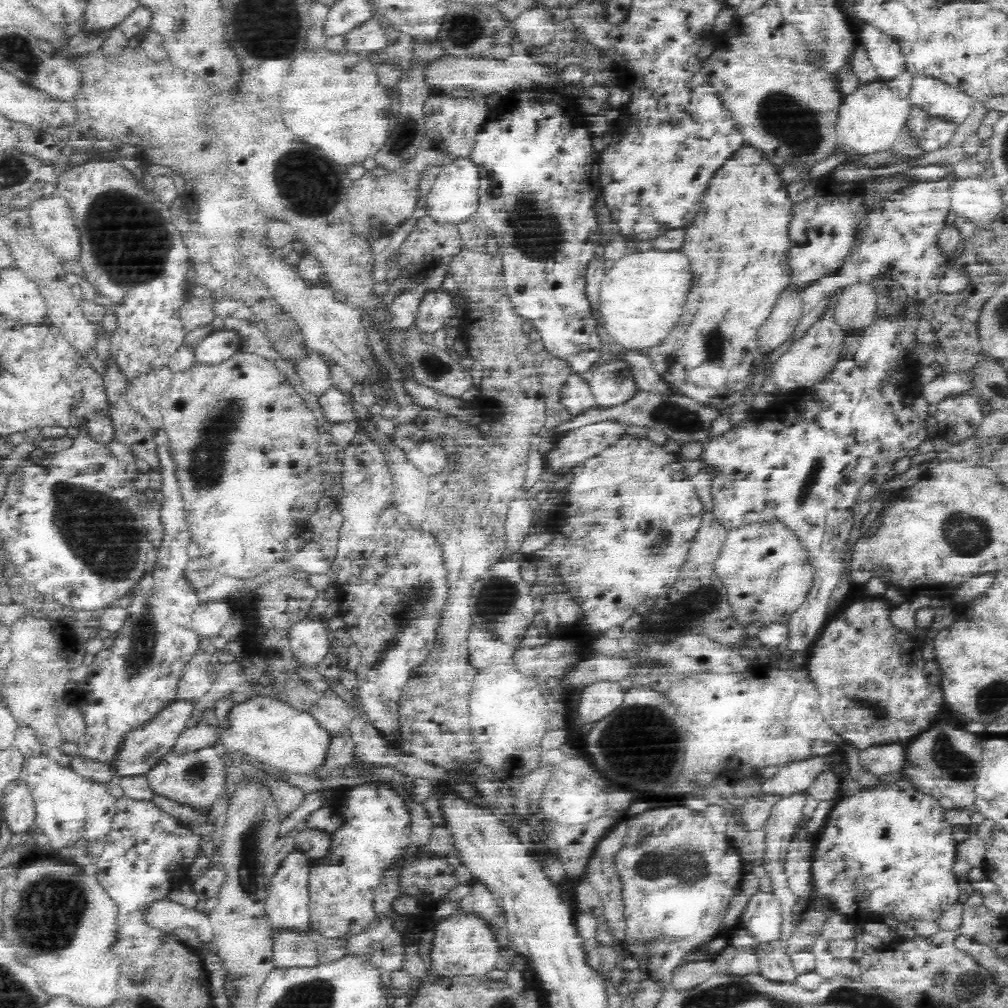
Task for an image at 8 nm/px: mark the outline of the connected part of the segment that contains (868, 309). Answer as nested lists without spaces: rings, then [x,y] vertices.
[[[857,283],[841,289],[832,302],[835,321],[845,333],[868,326],[877,314],[877,297],[871,285]]]

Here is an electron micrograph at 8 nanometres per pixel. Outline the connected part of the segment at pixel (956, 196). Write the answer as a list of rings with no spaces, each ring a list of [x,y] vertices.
[[[987,175],[946,180],[950,190],[947,214],[951,221],[954,220],[952,216],[962,216],[963,219],[970,219],[974,226],[979,227],[992,220],[1004,208],[1002,193],[996,185],[992,185],[992,179]]]

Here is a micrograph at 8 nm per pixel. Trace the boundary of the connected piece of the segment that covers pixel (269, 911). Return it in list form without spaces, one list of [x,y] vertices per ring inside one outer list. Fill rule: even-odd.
[[[292,851],[274,873],[270,886],[267,886],[266,917],[270,921],[270,933],[275,937],[280,933],[296,933],[306,935],[311,929],[309,913],[308,874],[312,862],[304,853]]]

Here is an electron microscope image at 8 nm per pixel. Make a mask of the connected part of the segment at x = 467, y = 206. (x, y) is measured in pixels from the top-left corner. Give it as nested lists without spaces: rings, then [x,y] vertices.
[[[469,158],[454,159],[452,164],[440,169],[440,173],[426,194],[421,213],[430,216],[438,225],[457,225],[469,217],[477,216],[479,206],[479,174]]]

